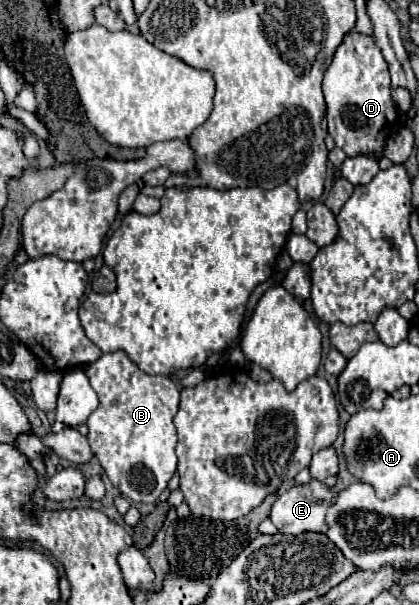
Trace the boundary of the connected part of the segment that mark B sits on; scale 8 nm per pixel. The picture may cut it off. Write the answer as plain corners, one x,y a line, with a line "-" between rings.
122,350
104,352
86,368
100,406
88,416
88,440
110,482
130,500
154,504
168,480
176,472
174,414
178,412
180,392
168,376
142,372

